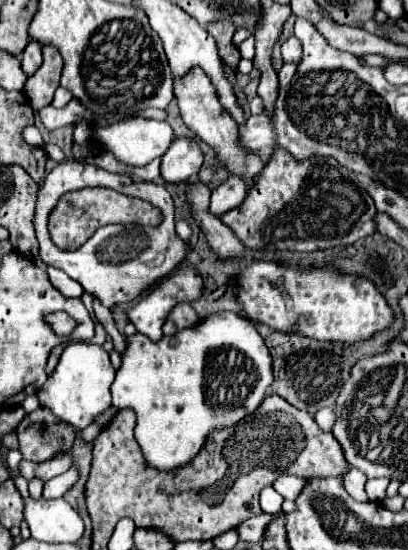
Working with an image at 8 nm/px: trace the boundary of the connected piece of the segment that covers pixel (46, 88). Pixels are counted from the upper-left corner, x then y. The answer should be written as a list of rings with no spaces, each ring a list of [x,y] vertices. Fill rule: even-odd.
[[[43,46],[43,64],[39,70],[25,82],[25,96],[31,102],[33,110],[41,110],[51,104],[53,92],[59,86],[59,76],[63,68],[63,58],[55,46]]]

